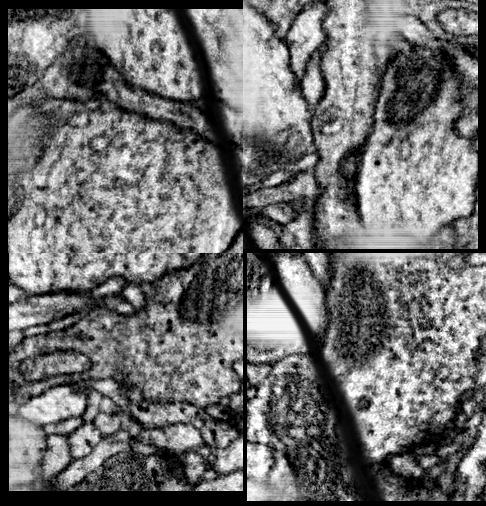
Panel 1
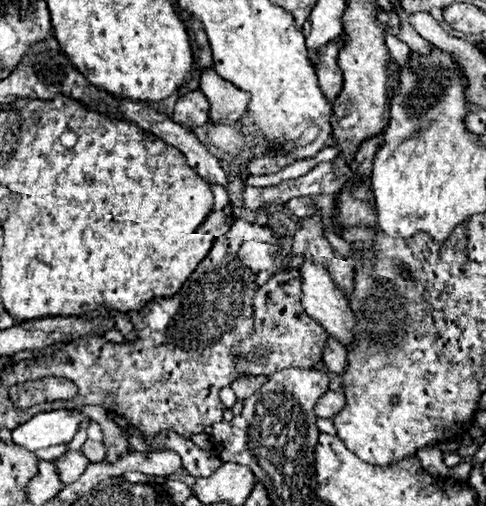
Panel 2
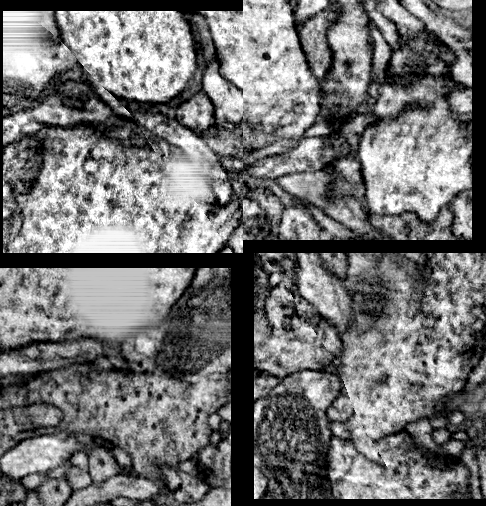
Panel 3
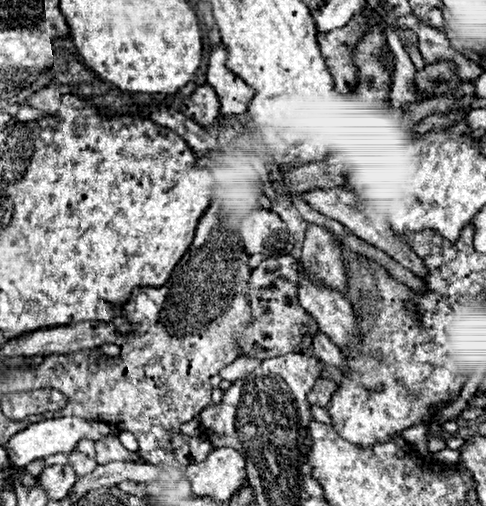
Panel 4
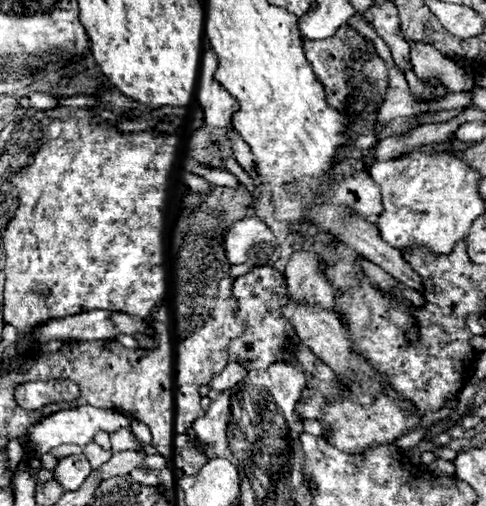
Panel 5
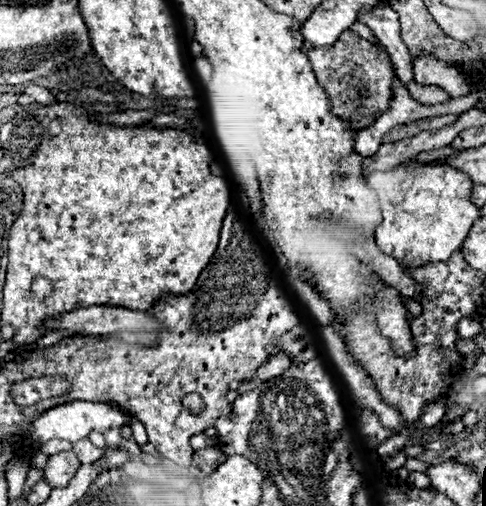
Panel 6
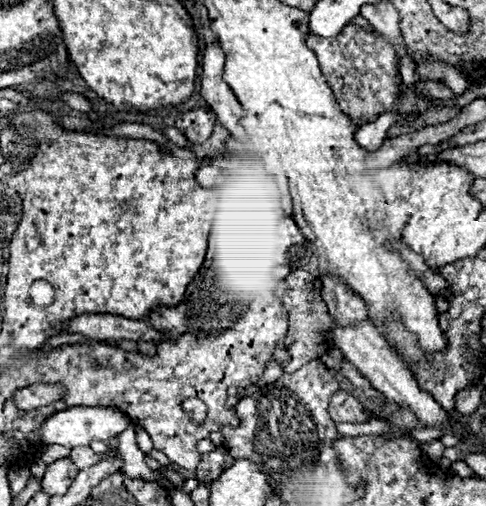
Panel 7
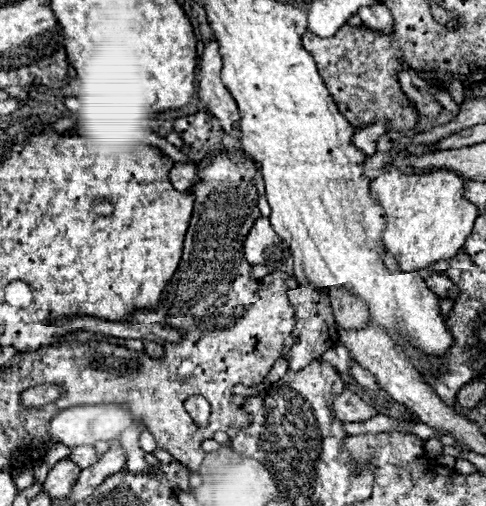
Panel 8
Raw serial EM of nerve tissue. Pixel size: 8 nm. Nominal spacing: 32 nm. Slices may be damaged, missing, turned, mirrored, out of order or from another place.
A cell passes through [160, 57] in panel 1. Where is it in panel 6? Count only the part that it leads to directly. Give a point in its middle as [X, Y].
[157, 23]

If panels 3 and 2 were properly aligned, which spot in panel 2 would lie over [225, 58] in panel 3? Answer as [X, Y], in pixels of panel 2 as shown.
[222, 58]

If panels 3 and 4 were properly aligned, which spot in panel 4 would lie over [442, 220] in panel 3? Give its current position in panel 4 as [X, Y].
[463, 234]

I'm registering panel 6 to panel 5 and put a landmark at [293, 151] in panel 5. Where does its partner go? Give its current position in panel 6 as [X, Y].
[291, 156]

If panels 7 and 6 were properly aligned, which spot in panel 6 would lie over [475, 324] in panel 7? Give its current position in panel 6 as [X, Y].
[450, 328]

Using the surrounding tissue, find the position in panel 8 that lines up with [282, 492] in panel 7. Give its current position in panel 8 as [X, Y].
[285, 490]

